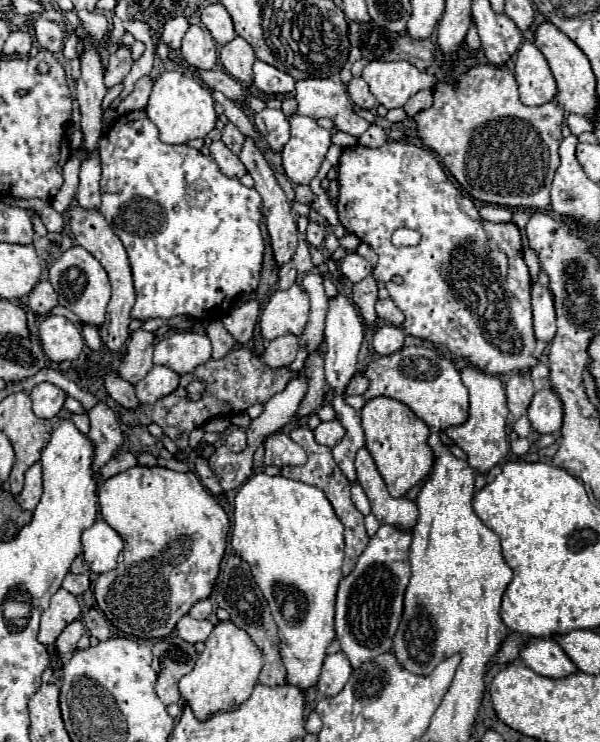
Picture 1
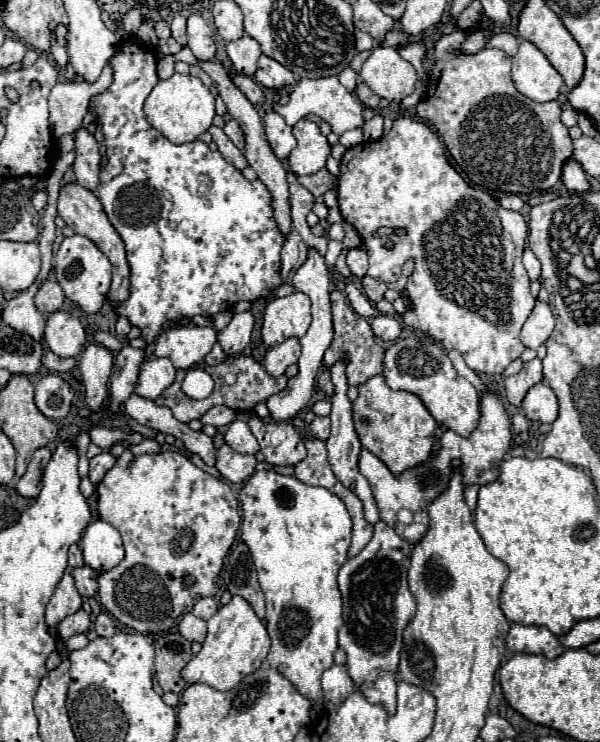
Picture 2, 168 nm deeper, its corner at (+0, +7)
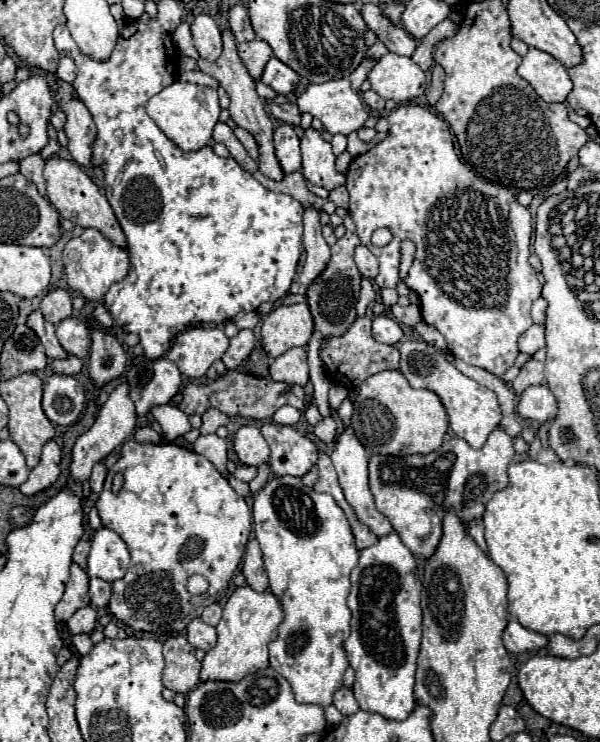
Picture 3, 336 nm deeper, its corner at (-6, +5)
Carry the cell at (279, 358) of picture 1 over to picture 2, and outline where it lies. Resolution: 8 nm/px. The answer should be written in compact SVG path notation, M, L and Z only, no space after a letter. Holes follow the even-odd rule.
M290 337L284 343L268 349L264 357L264 369L272 377L280 377L286 373L290 365L298 363L298 357L300 357L300 341L296 337Z

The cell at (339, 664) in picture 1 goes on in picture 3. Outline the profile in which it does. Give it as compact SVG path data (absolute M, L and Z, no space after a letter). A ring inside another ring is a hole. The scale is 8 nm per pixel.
M340 687L340 689L336 689L336 693L334 693L334 705L336 705L336 709L338 709L342 715L352 715L352 713L356 713L356 711L360 709L350 687Z

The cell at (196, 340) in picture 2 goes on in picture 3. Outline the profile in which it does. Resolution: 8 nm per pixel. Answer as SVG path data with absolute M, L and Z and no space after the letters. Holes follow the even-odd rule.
M194 327L186 329L172 341L172 347L164 355L176 363L186 377L204 377L208 367L224 355L228 349L228 337L220 327Z

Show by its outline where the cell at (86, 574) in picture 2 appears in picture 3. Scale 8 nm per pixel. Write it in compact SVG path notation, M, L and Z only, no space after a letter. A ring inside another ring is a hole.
M92 577L90 579L90 603L96 605L96 607L106 607L108 605L108 599L110 599L110 583L104 581L104 579L98 579L98 577Z

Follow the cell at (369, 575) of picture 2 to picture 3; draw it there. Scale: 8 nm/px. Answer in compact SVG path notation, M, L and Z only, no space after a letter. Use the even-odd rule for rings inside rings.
M392 531L390 535L382 537L376 545L360 551L358 565L352 569L350 575L350 597L348 607L352 611L350 621L350 637L344 643L348 661L356 673L354 681L354 695L360 703L360 709L370 713L380 713L386 719L402 721L410 715L416 699L414 699L414 671L416 671L416 657L420 649L420 637L422 637L422 609L420 609L420 577L418 577L418 565L400 541L400 537Z

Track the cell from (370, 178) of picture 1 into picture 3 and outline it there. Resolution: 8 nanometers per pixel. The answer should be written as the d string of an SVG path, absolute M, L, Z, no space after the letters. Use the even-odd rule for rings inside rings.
M402 105L388 115L388 123L388 137L368 153L354 157L346 173L346 189L350 193L348 211L356 223L358 237L380 261L376 283L400 279L400 241L412 239L416 243L416 257L404 283L418 293L422 319L444 335L448 353L502 377L520 353L518 337L532 325L530 307L542 293L536 271L528 263L532 235L530 211L516 201L510 189L484 181L460 163L450 127L430 109ZM378 227L388 227L394 235L386 247L374 247L370 243L370 235Z

